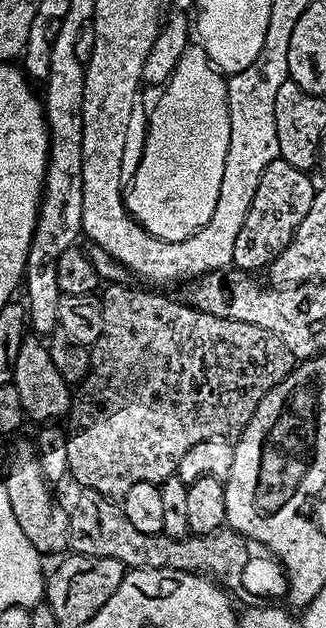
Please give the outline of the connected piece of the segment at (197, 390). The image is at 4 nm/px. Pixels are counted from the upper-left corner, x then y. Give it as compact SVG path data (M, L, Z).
M109 284L104 287L101 307L103 308L103 332L99 332L99 340L95 340L89 351L89 371L87 376L72 391L67 415L67 464L68 477L78 482L78 487L99 492L105 498L120 500L124 498L127 488L131 484L143 484L155 482L160 484L163 480L174 477L177 473L179 460L183 460L187 448L199 444L203 440L212 438L236 439L247 428L251 416L255 416L255 408L279 384L293 371L295 359L292 352L283 344L279 336L259 328L255 324L247 324L230 318L211 316L207 312L197 310L184 301L176 302L165 294L156 294L156 289L132 290L129 284Z

